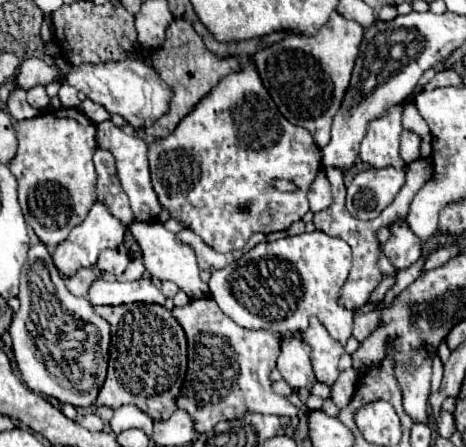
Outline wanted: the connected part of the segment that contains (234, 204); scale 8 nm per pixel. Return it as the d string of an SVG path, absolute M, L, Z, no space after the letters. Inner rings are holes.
M251 59L239 71L221 77L211 93L179 121L169 137L155 139L149 145L149 165L155 193L171 217L183 221L187 229L201 235L201 239L209 247L215 247L215 251L229 253L243 249L251 233L261 231L267 235L271 231L285 231L291 223L303 219L309 211L305 193L321 167L321 149L315 145L307 129L295 127L279 113L261 83L255 61ZM271 179L289 179L297 185L297 191L281 193L269 187ZM241 205L249 205L249 211L241 213Z

